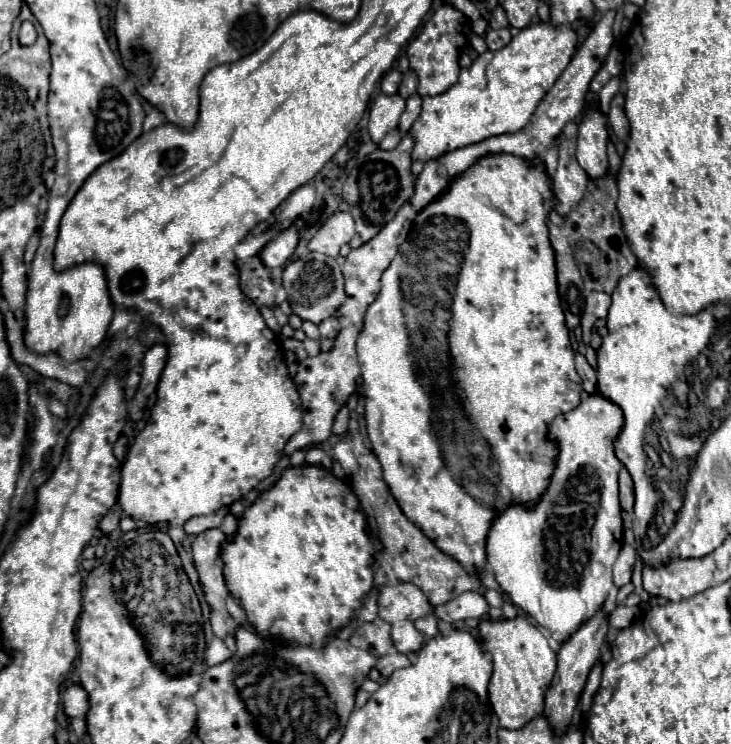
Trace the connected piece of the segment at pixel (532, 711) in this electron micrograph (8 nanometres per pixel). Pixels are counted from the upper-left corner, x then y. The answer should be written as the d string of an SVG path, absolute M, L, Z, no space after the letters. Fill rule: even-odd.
M529 618L487 620L479 626L485 648L493 658L493 674L489 680L489 698L503 728L523 728L531 718L543 714L545 692L555 674L557 654L551 650L547 634Z

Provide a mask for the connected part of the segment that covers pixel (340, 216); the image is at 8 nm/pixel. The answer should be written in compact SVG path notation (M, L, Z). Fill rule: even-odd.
M337 212L333 214L309 240L307 248L311 252L321 252L327 256L337 256L343 244L349 244L351 234L355 234L355 222L351 214Z

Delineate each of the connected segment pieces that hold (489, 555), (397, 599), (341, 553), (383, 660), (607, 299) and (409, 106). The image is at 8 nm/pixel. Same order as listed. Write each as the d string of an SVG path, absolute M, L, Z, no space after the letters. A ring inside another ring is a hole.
M599 394L585 396L581 404L567 414L559 414L551 420L547 438L557 446L557 464L551 474L551 482L545 494L535 504L511 504L497 518L493 518L487 530L485 560L491 564L495 580L511 602L523 608L535 618L539 626L545 626L557 642L563 642L575 628L587 618L595 616L613 588L611 566L623 546L619 536L621 506L617 498L617 472L619 460L611 450L611 442L619 436L623 426L623 412L607 402Z
M411 582L385 584L379 588L379 618L385 622L395 622L397 618L417 620L433 612L433 606L425 598L423 590Z
M301 466L301 468L289 468L285 470L285 474L277 480L277 484L261 494L257 498L257 502L243 514L243 518L239 520L239 530L237 534L227 540L223 544L223 562L225 562L225 584L227 590L231 592L233 598L237 598L241 602L241 606L247 610L249 622L259 630L259 632L271 632L271 634L279 634L285 638L295 638L301 644L309 644L317 650L321 650L329 640L331 640L331 632L335 632L337 628L345 626L357 612L359 606L363 602L363 598L369 592L369 586L373 586L373 572L375 566L371 566L371 540L365 532L365 518L355 502L353 492L341 484L331 472L323 470L323 468L315 468L315 466Z
M387 652L387 654L383 654L383 656L379 656L377 658L377 664L375 664L375 668L377 668L377 672L381 674L381 676L389 676L393 670L397 670L397 668L401 668L401 666L407 666L409 664L409 660L403 656L403 654L399 654L399 652Z
M591 290L587 294L587 304L585 304L581 318L605 318L607 310L609 310L609 304L611 304L611 296L609 294Z
M417 94L405 100L405 110L403 110L403 114L401 114L401 118L399 118L399 126L397 126L397 130L399 130L401 134L407 134L407 132L409 132L411 124L413 124L415 118L419 116L419 108L421 108L421 98L419 98Z

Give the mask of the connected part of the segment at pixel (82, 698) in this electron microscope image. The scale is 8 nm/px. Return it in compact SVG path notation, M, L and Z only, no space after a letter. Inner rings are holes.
M69 686L63 694L63 706L65 706L65 714L69 718L83 718L87 712L87 696L81 690L81 686Z

